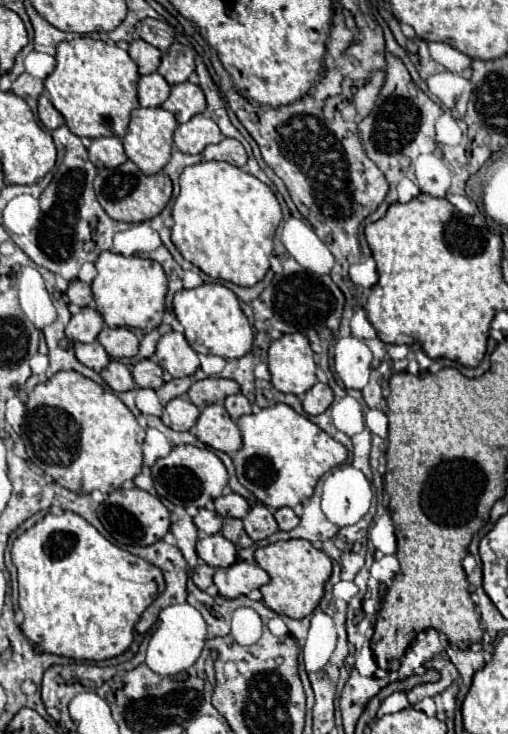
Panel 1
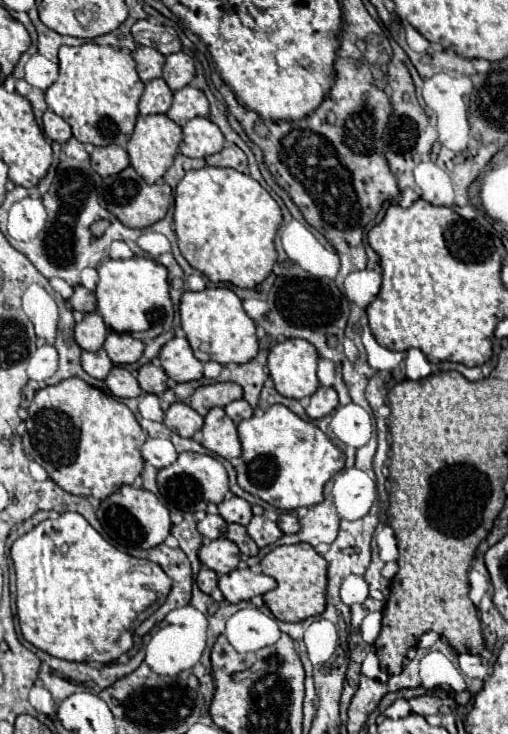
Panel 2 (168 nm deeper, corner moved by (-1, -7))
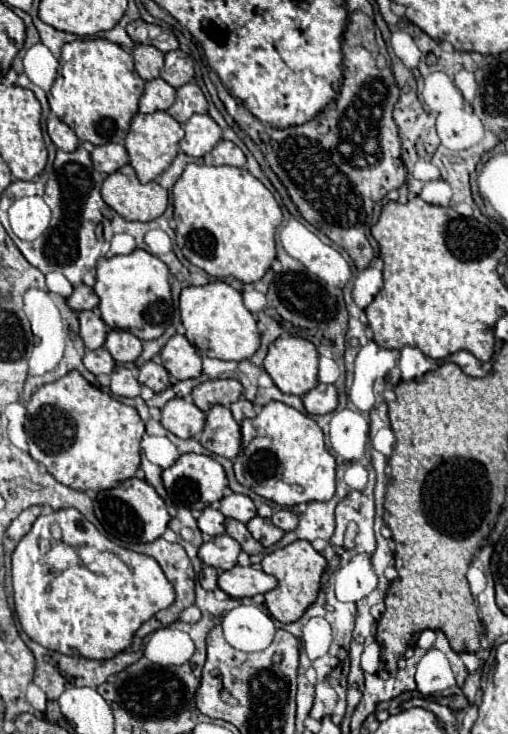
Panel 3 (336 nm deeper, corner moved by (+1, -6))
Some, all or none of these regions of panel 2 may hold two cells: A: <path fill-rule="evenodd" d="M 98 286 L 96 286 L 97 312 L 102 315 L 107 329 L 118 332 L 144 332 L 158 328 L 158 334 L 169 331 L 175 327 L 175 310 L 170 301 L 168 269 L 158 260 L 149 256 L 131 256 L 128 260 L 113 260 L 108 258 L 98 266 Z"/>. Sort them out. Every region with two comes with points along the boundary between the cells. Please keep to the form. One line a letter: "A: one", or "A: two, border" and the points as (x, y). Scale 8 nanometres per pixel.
A: one

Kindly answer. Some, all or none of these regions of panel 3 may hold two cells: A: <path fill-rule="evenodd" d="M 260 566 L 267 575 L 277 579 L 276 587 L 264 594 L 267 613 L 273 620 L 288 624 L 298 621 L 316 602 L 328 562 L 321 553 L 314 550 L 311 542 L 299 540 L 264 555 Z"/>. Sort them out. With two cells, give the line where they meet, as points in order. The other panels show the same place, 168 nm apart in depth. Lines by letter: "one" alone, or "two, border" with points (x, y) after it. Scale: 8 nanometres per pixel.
A: one

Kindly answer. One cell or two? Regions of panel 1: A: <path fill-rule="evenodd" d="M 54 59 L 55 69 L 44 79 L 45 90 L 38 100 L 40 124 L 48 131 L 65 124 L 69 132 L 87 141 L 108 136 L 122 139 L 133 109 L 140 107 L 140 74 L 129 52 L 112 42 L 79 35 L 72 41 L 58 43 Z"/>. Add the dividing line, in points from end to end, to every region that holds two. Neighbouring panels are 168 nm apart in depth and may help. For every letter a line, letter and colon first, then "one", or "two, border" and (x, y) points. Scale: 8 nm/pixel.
A: two, border (45, 91), (48, 100), (64, 118), (65, 123)

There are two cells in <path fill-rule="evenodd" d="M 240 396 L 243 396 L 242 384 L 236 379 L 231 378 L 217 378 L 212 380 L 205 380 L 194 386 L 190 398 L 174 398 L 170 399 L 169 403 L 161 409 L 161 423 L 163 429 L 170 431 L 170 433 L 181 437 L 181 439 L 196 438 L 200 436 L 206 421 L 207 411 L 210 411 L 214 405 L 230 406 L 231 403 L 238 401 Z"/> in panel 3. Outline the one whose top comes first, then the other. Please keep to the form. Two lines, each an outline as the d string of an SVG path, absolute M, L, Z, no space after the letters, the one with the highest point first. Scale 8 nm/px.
M221 377L207 379L194 386L189 399L198 409L204 411L204 414L207 414L214 405L230 406L231 403L238 401L240 396L243 396L242 384L236 379Z
M189 398L170 399L161 409L161 423L163 429L181 437L181 439L200 436L206 421L206 414L198 409Z

